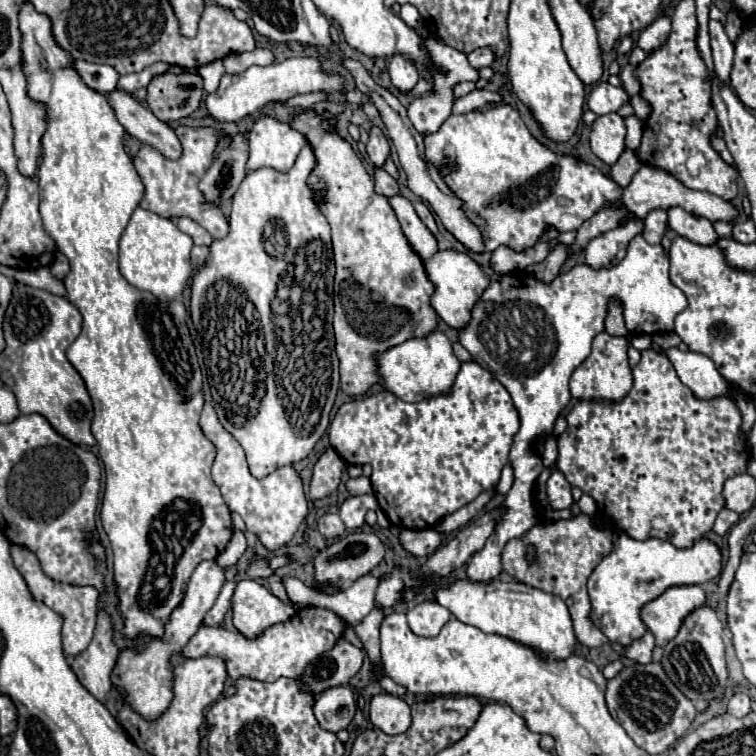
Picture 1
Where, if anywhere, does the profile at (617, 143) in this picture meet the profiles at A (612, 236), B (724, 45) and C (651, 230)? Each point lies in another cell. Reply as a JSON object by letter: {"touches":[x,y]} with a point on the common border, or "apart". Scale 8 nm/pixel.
{"A":"apart","B":"apart","C":"apart"}

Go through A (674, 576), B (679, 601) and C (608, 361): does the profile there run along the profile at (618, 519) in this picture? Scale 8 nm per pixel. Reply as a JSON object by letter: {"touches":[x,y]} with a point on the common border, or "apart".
{"A":{"touches":[658,538]},"B":"apart","C":{"touches":[607,400]}}

